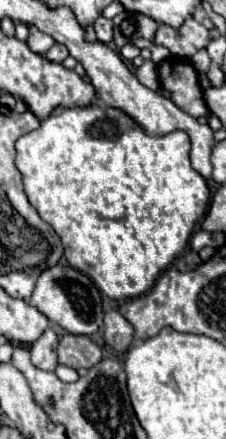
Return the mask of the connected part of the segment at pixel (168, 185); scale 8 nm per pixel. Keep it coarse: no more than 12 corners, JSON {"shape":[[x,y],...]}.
{"shape":[[60,109],[26,197],[112,299],[186,249],[210,191],[184,131]]}

